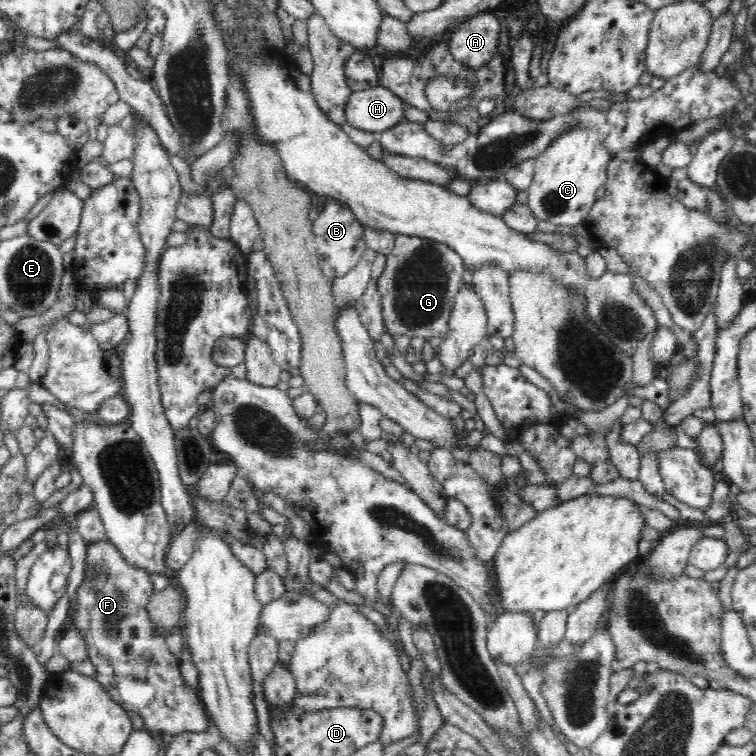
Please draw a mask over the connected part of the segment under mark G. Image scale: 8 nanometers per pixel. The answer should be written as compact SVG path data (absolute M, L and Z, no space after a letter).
M395 233L394 248L377 280L382 295L382 316L386 332L393 336L419 336L428 340L448 332L454 295L464 286L464 260L444 243L419 236Z

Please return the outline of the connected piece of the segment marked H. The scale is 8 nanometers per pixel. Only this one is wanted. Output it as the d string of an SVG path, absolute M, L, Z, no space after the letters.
M379 85L354 91L345 107L348 124L377 135L405 121L404 112L401 98Z

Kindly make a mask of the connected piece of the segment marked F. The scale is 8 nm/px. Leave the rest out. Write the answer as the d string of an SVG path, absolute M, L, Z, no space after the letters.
M108 540L92 541L87 547L86 578L78 588L77 612L69 617L67 626L80 632L88 658L96 668L96 681L109 692L117 704L126 711L137 712L142 716L144 729L161 738L182 731L204 732L211 725L210 716L199 696L198 688L190 688L180 673L179 658L168 650L165 633L155 629L146 605L154 596L152 574L137 567L130 567L120 550Z

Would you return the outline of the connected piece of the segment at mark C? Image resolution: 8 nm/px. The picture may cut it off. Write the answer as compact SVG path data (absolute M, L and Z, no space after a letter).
M572 128L534 158L535 173L527 188L527 206L538 221L569 227L585 223L596 202L598 188L606 182L608 162L613 159L603 140L596 128Z

